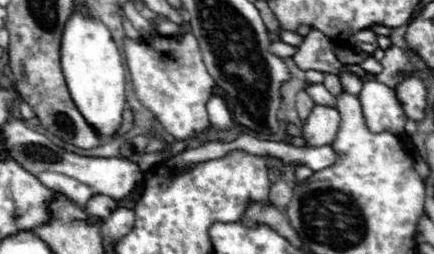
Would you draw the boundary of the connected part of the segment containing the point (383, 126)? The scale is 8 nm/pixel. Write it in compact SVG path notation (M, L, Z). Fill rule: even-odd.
M367 80L359 92L359 102L363 108L365 124L371 132L391 132L397 136L403 134L407 116L401 110L393 88L387 88L375 80Z

